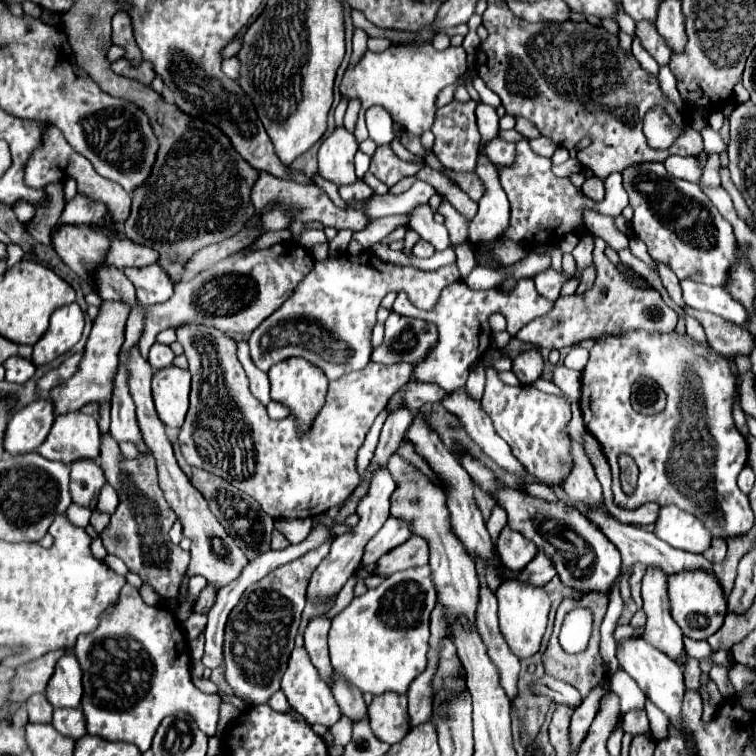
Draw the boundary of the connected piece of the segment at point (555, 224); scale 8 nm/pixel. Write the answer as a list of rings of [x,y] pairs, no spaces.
[[[527,139],[515,143],[515,161],[509,167],[499,167],[497,173],[511,203],[511,219],[509,227],[503,233],[503,239],[515,243],[533,241],[533,247],[557,245],[567,233],[575,233],[579,231],[579,227],[583,227],[585,209],[617,217],[629,205],[627,191],[621,183],[621,173],[611,173],[605,179],[605,199],[597,203],[589,199],[579,187],[575,187],[567,177],[555,177],[551,171],[551,159],[537,155]]]

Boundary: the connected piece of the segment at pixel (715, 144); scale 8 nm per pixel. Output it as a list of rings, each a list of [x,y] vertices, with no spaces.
[[[709,124],[706,125],[700,131],[700,133],[703,138],[704,150],[708,154],[721,153],[727,150],[727,146],[723,142],[719,133],[715,131]]]

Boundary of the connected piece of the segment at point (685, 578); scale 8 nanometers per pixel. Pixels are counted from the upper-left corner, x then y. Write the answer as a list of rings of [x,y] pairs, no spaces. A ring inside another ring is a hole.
[[[677,573],[669,577],[669,609],[685,637],[701,641],[719,631],[725,619],[725,595],[711,573]]]

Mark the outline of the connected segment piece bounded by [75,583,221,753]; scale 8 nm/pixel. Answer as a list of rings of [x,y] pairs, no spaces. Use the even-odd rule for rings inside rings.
[[[129,583],[121,589],[117,609],[113,609],[113,613],[105,613],[105,617],[101,617],[101,625],[93,633],[77,639],[75,657],[83,671],[85,695],[81,699],[81,709],[87,719],[89,735],[97,735],[107,741],[133,743],[139,747],[141,753],[145,753],[151,747],[151,739],[157,731],[157,725],[165,717],[173,717],[177,713],[191,715],[205,735],[217,735],[221,697],[207,695],[193,685],[189,675],[189,649],[181,627],[175,623],[173,615],[167,609],[163,611],[161,607],[151,607],[143,603],[139,591]]]

